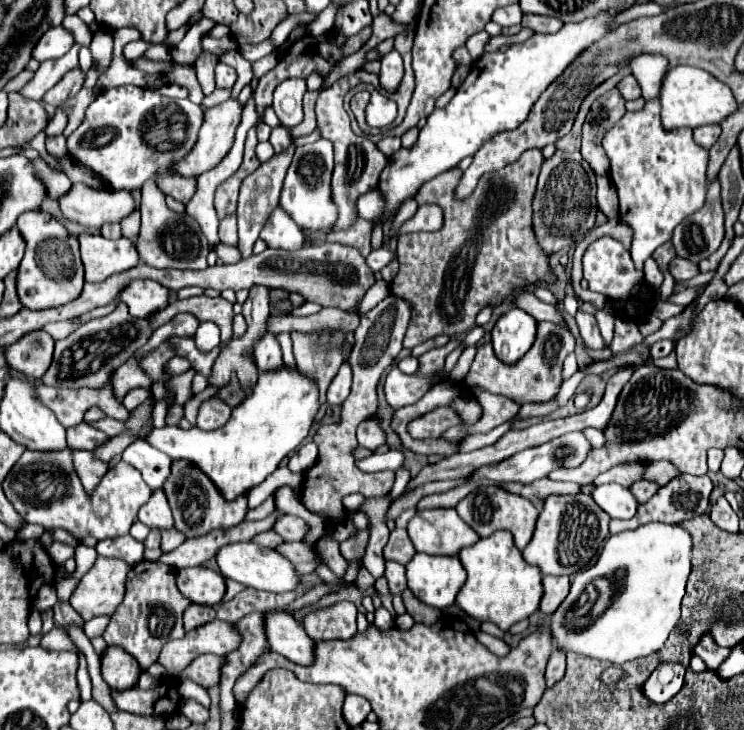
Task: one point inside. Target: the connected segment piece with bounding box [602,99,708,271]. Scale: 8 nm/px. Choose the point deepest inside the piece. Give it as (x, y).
(660, 176)

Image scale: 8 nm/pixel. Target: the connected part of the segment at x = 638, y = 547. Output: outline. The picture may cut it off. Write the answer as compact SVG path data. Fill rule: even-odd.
M646 523L634 531L618 533L618 535L612 535L610 539L606 539L596 565L592 565L586 571L578 571L574 575L566 601L562 601L560 607L550 617L548 629L552 635L554 647L560 649L562 653L574 651L578 655L602 659L612 665L622 665L626 661L632 661L638 657L648 657L648 655L660 651L680 619L680 601L684 597L686 579L690 575L690 547L692 547L690 533L680 529L678 525L668 525L668 523ZM602 577L608 579L614 589L614 593L608 597L608 605L604 609L596 605L596 601L598 601L596 595L582 599L582 595L592 587L592 583Z

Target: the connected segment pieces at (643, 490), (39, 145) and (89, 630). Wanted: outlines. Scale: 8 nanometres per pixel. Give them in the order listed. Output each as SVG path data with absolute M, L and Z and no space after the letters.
M636 481L636 483L632 483L628 489L630 489L630 493L636 497L636 501L638 503L644 503L644 501L648 501L654 493L656 493L656 489L658 489L660 485L658 483L654 483L654 481Z
M45 129L41 133L37 134L28 144L32 149L35 149L39 152L40 156L52 167L53 169L58 169L62 171L60 164L56 162L56 159L48 154L45 146Z
M94 617L94 619L86 621L86 623L84 623L86 637L88 637L88 639L94 639L94 637L102 635L104 629L106 629L106 625L108 625L108 617Z

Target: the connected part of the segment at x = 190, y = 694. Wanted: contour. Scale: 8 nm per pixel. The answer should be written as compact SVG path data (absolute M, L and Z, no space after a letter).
M190 679L181 681L178 684L178 692L184 699L196 699L198 703L202 703L204 707L209 709L210 697L206 693L206 689L200 687L197 683Z

